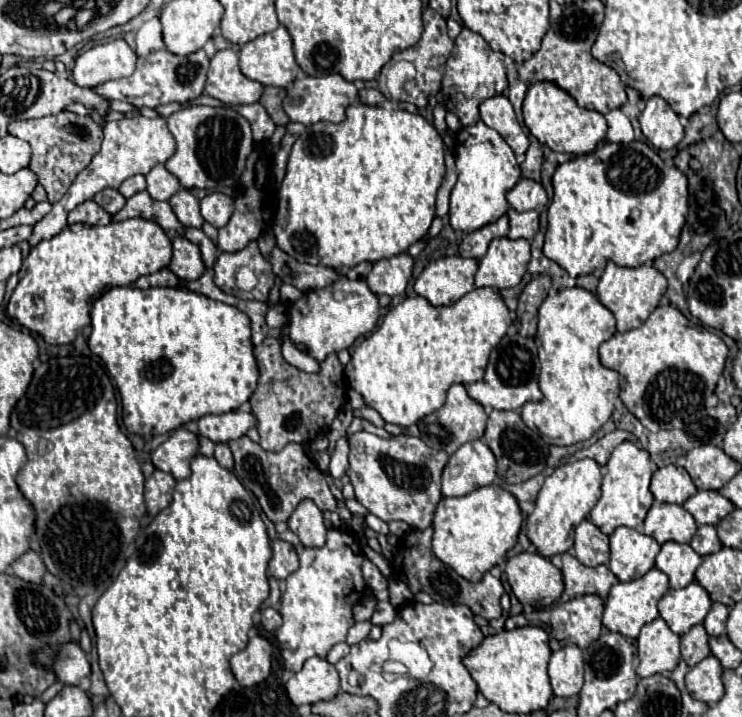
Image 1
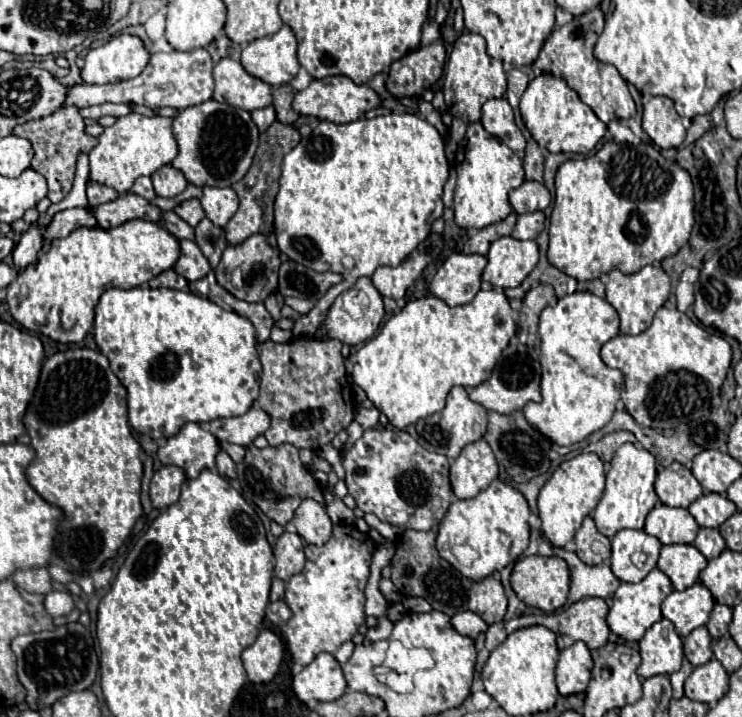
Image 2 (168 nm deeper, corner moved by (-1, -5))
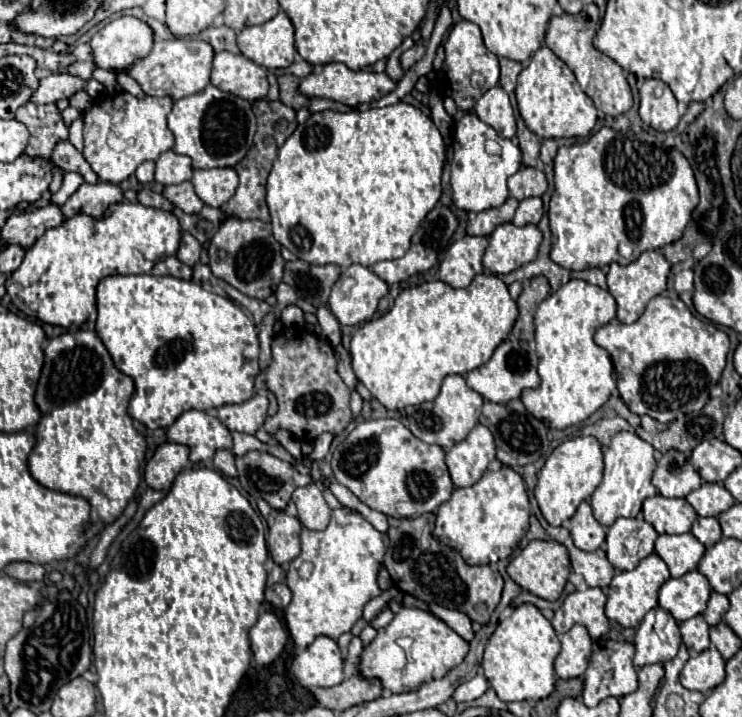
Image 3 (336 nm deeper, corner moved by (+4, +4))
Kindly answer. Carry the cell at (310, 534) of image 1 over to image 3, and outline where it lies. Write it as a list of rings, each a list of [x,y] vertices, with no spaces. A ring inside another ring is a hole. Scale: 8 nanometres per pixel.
[[[314,482],[304,488],[296,488],[292,500],[298,508],[298,520],[302,522],[302,526],[310,530],[324,530],[328,526],[332,510],[324,500],[322,490]]]

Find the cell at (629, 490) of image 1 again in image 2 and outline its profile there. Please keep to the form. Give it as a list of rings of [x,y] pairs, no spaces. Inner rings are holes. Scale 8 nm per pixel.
[[[623,443],[609,463],[607,485],[599,505],[593,511],[593,521],[605,537],[613,537],[621,529],[643,529],[647,513],[655,507],[659,497],[653,491],[657,475],[657,461],[647,449],[637,449],[633,443]]]

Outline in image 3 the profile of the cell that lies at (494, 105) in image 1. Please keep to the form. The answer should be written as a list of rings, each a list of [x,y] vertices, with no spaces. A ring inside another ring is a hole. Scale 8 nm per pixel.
[[[500,86],[486,90],[484,96],[476,102],[473,112],[482,122],[492,126],[502,138],[516,136],[516,120],[510,106],[510,98]]]

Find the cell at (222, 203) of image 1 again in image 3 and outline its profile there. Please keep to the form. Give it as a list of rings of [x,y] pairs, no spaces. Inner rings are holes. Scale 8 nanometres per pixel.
[[[210,168],[210,170],[194,170],[192,184],[196,188],[198,198],[204,204],[220,208],[228,202],[238,188],[238,174],[234,168]]]

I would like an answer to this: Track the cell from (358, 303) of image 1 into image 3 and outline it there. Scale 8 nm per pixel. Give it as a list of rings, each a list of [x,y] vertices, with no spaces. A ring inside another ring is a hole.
[[[352,264],[354,288],[350,294],[340,292],[340,280],[334,284],[330,294],[330,310],[342,326],[358,326],[372,318],[380,296],[388,294],[388,284],[378,278],[370,268]]]

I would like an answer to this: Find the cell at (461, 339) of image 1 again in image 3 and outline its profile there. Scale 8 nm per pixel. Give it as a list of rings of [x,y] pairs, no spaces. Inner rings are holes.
[[[478,274],[466,288],[452,288],[442,280],[424,282],[402,290],[394,300],[392,310],[366,322],[354,332],[350,342],[352,368],[356,378],[388,410],[402,410],[412,404],[422,404],[440,394],[440,384],[448,374],[466,374],[482,366],[482,362],[488,362],[496,346],[510,334],[516,318],[518,306],[510,296],[508,286],[494,274]]]

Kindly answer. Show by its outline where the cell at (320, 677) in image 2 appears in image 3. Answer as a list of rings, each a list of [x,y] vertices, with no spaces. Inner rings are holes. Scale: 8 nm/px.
[[[318,636],[294,662],[292,672],[304,688],[310,686],[336,686],[344,678],[344,658],[336,640]]]

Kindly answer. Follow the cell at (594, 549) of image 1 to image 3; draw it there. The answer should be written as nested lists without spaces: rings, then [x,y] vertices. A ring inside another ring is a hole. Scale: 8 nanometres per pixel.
[[[582,502],[576,510],[576,514],[570,518],[570,534],[572,534],[576,548],[586,550],[586,552],[598,550],[600,544],[604,542],[604,538],[606,538],[604,526],[598,524],[588,502]]]

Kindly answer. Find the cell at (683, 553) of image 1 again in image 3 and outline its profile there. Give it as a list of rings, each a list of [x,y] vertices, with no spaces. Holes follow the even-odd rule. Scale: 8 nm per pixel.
[[[690,532],[676,536],[660,534],[656,540],[656,554],[668,564],[668,570],[674,578],[696,570],[704,552],[704,544]]]

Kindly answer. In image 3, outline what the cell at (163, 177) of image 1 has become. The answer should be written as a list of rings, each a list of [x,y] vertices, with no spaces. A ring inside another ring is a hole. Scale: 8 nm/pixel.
[[[174,150],[164,152],[156,160],[156,180],[160,184],[182,184],[192,178],[192,160],[188,156],[176,154]]]

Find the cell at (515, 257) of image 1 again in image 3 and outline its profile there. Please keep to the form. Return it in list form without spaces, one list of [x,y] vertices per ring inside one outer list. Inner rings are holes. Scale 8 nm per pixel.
[[[500,224],[490,234],[490,244],[484,252],[484,268],[494,274],[508,274],[522,264],[528,264],[536,258],[542,242],[542,232],[536,224],[530,226],[514,226]]]

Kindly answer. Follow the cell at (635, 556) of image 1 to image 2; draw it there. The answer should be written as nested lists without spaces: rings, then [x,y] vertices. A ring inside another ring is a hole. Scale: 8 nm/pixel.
[[[623,529],[611,539],[611,551],[613,575],[625,583],[639,583],[649,571],[653,571],[657,567],[661,543],[659,543],[659,539],[647,535],[645,531]],[[637,551],[647,555],[647,561],[643,567],[633,565],[633,561],[631,561],[631,555]]]

